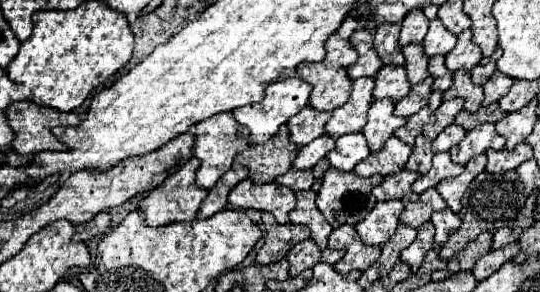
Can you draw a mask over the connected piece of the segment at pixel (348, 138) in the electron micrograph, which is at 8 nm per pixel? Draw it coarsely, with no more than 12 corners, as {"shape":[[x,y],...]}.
{"shape":[[366,137],[336,139],[326,157],[338,171],[352,171],[370,155]]}

